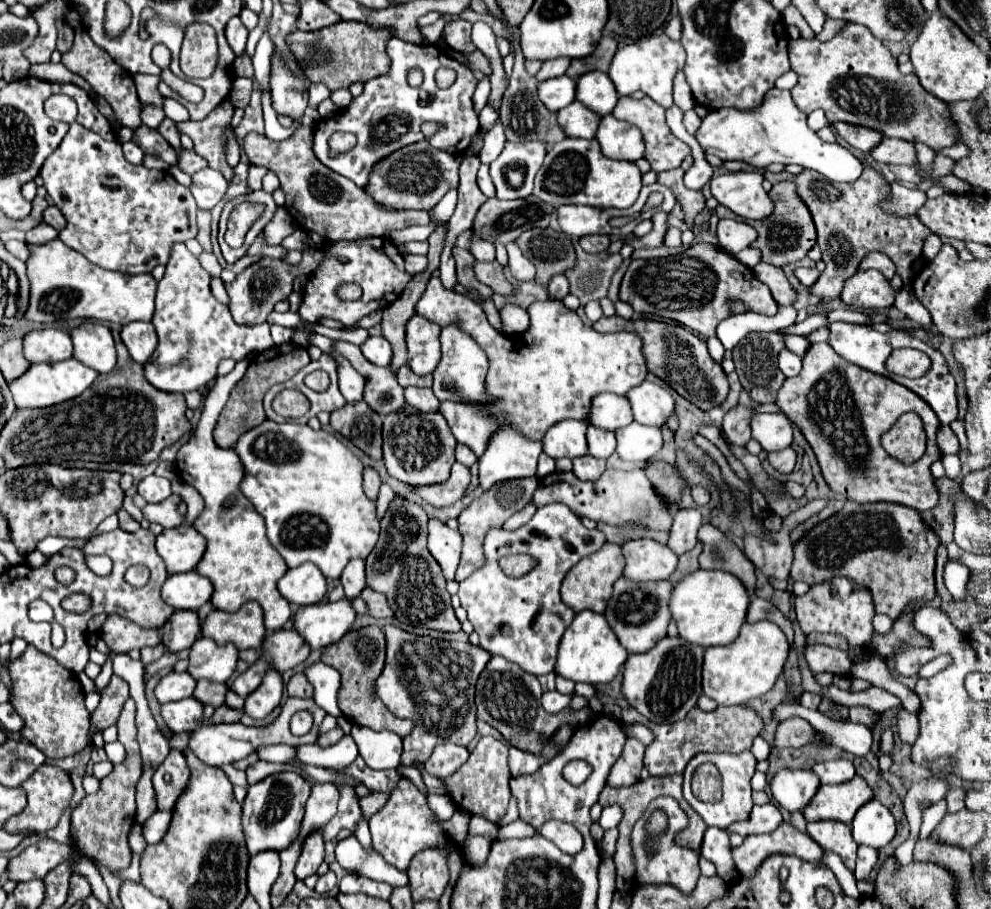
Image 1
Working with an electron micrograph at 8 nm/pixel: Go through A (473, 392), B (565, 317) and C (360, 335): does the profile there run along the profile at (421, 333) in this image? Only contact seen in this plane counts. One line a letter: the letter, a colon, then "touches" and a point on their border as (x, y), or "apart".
A: touches (441, 351)
B: touches (429, 319)
C: apart

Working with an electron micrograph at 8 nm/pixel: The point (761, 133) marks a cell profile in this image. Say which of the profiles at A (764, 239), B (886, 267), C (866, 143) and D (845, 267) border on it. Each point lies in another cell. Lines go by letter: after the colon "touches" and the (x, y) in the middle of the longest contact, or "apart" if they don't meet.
A: apart
B: apart
C: touches (851, 148)
D: touches (835, 180)

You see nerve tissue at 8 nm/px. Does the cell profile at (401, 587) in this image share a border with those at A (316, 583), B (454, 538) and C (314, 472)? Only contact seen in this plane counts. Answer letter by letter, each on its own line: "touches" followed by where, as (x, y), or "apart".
A: apart
B: touches (432, 554)
C: touches (376, 541)

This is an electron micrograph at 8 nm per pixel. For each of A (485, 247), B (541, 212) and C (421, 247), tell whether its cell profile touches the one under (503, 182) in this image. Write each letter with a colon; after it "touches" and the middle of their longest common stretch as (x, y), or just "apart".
A: apart
B: touches (513, 199)
C: apart

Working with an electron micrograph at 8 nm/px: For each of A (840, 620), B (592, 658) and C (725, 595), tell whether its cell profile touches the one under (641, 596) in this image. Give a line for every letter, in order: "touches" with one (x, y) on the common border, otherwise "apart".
A: apart
B: touches (615, 634)
C: touches (668, 601)

